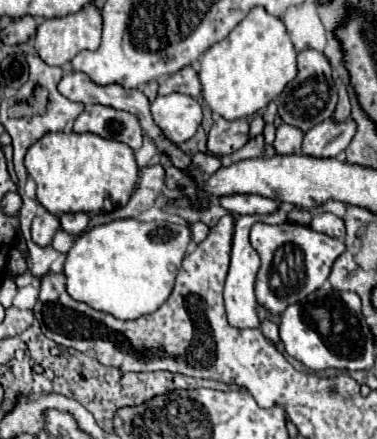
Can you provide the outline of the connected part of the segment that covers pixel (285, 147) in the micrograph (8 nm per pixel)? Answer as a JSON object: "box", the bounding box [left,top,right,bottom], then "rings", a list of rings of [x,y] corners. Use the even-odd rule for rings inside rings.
{"box":[274,124,304,154],"rings":[[[282,124],[276,130],[276,140],[274,140],[274,148],[278,154],[298,154],[302,148],[302,138],[304,132],[294,128],[294,126],[286,126]]]}

